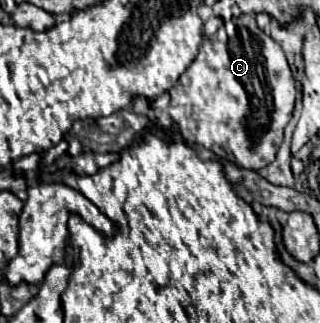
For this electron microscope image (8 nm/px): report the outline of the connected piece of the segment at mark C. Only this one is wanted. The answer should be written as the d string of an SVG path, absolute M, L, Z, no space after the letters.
M244 16L238 20L234 34L232 30L228 30L228 26L224 26L216 34L202 40L200 52L192 66L182 74L182 78L178 78L170 95L169 91L165 92L158 100L150 103L147 116L151 122L156 122L156 125L167 132L178 124L180 134L188 142L196 144L198 140L200 146L212 150L216 156L232 162L238 168L260 170L276 158L276 152L282 144L284 126L292 118L294 96L294 78L288 68L286 56L282 54L282 48L256 26L254 16Z

